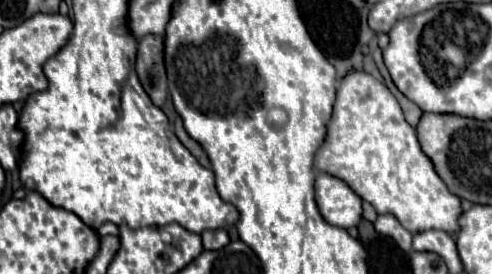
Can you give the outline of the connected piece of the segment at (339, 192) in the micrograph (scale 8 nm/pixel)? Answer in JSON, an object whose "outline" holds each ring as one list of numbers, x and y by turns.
{"outline":[[317,173,315,201,321,217,329,225,349,229,355,227,361,219,361,197,355,195,345,181,329,173]]}

